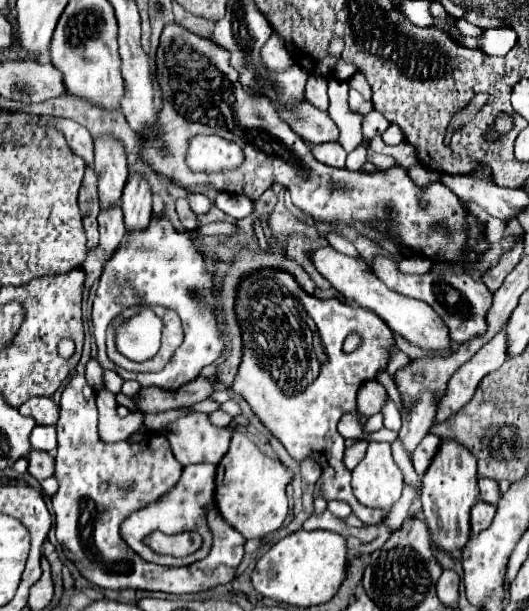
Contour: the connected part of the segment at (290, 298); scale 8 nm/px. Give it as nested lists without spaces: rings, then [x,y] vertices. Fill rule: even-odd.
[[[262,269],[248,279],[244,279],[238,299],[236,299],[236,313],[240,317],[240,327],[244,331],[244,357],[234,381],[234,391],[244,395],[254,413],[260,417],[260,421],[282,441],[282,445],[288,449],[288,453],[298,463],[306,455],[324,455],[328,453],[328,461],[320,461],[322,465],[322,491],[326,499],[342,499],[352,507],[352,513],[364,523],[364,525],[378,525],[384,521],[386,511],[384,509],[372,509],[362,505],[350,487],[350,471],[344,467],[344,439],[338,433],[336,425],[342,415],[356,413],[356,391],[362,383],[376,377],[378,369],[386,369],[388,359],[388,347],[394,343],[394,333],[384,325],[384,321],[378,321],[378,317],[362,307],[344,305],[338,299],[318,299],[306,295],[290,273],[274,271],[274,269]],[[350,333],[358,333],[362,337],[362,345],[358,351],[346,355],[342,353],[342,343]]]

